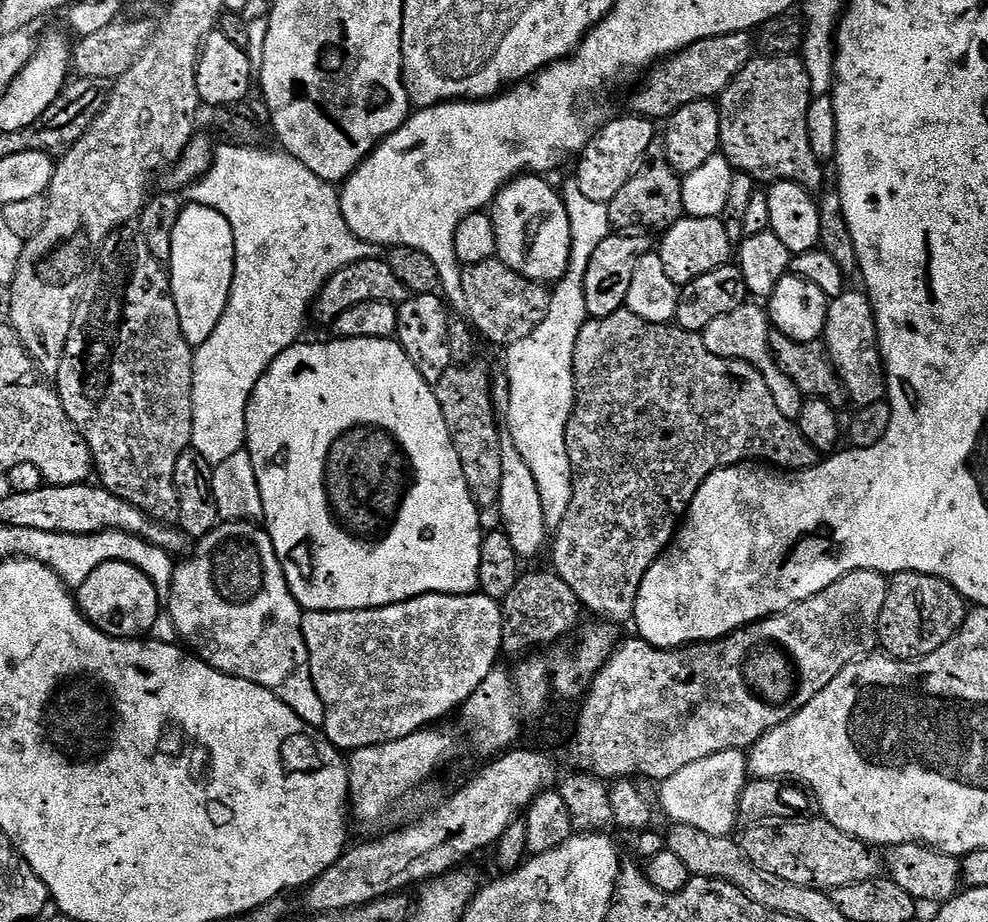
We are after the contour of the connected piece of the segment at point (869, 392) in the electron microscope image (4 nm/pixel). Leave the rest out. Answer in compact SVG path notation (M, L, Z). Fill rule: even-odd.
M863 291L844 292L828 305L828 321L823 339L828 340L827 355L836 366L847 395L857 400L857 405L878 404L886 396L886 368L878 347L876 310ZM861 292L861 293L860 293Z

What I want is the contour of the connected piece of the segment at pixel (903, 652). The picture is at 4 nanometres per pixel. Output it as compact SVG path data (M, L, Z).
M898 572L888 581L888 597L886 606L880 615L879 643L887 655L897 660L918 660L921 656L929 656L944 644L952 641L953 637L964 626L968 619L970 608L958 589L950 586L936 576L927 576L921 572Z

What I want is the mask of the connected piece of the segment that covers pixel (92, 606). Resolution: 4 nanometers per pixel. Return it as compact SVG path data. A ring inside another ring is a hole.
M126 562L103 564L78 588L78 603L85 616L106 634L122 640L147 637L160 616L161 589L142 570Z

